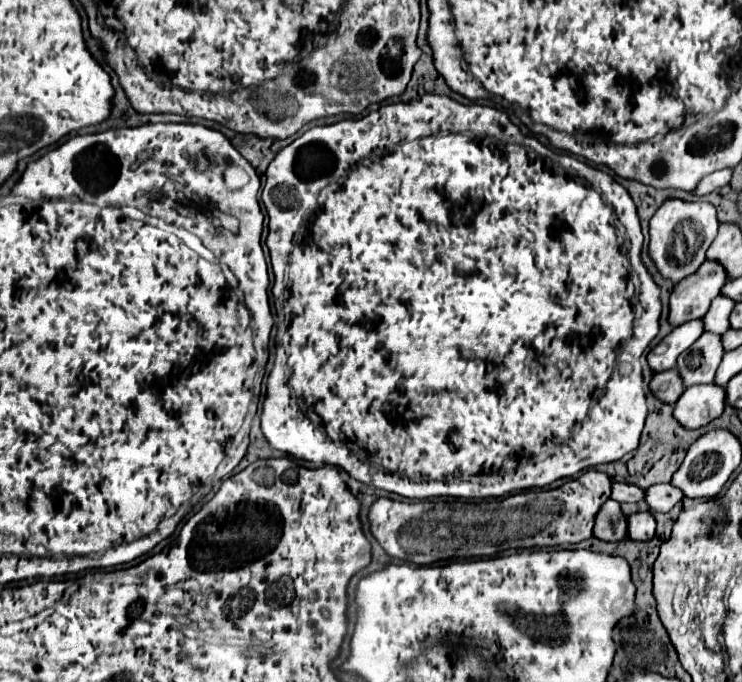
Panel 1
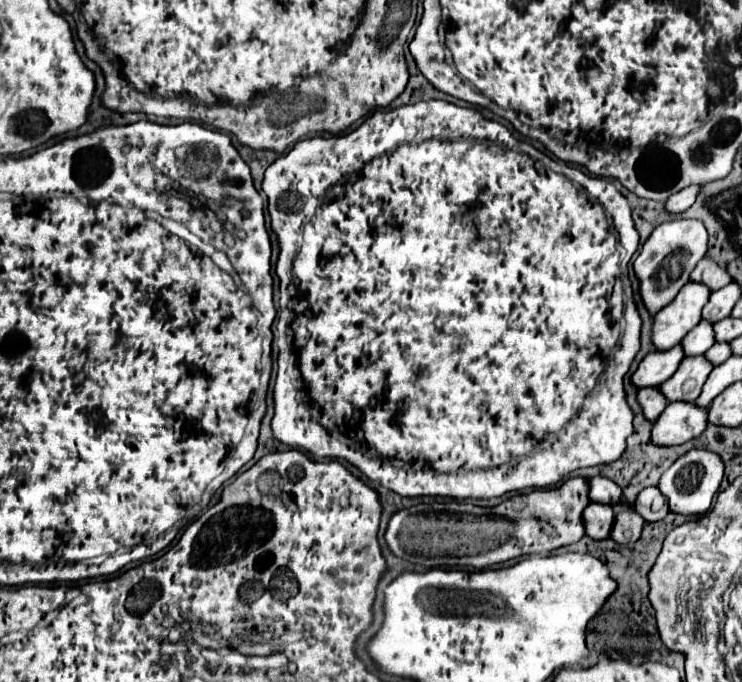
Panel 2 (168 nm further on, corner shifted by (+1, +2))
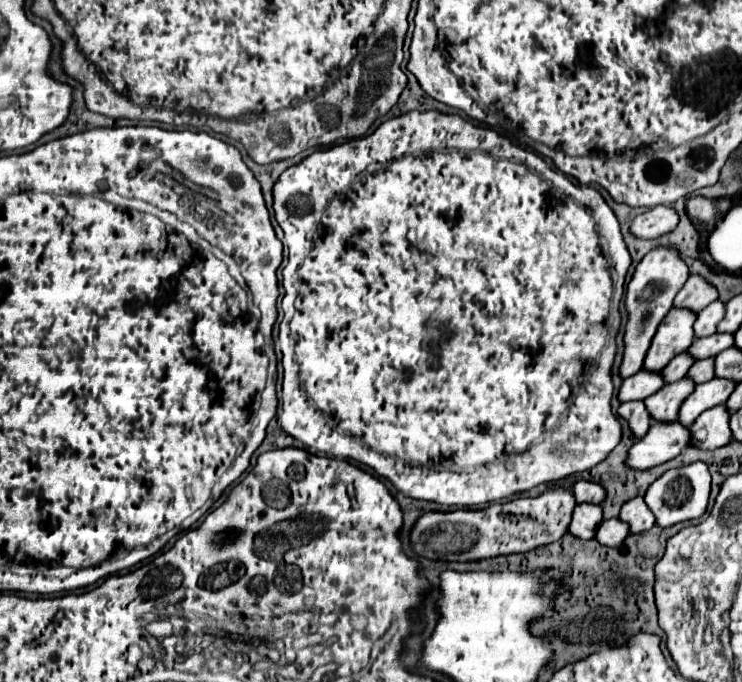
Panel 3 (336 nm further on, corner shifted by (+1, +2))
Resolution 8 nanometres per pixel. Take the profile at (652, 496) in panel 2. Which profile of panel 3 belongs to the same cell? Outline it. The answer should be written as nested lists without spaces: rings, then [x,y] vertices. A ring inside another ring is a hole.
[[[634,497],[628,503],[624,503],[618,519],[630,525],[630,533],[644,533],[650,527],[654,527],[654,515],[646,507],[642,497]]]

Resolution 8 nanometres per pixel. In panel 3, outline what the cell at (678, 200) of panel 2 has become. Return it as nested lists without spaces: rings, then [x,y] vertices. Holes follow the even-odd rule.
[[[660,205],[646,213],[640,213],[632,221],[630,233],[638,239],[658,239],[658,237],[670,233],[676,225],[678,225],[676,211],[666,205]]]

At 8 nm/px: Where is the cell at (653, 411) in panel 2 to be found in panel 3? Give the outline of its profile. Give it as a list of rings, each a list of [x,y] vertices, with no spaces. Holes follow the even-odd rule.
[[[630,401],[630,403],[622,403],[620,409],[618,409],[618,415],[622,419],[628,421],[628,427],[630,427],[630,433],[634,439],[642,439],[650,427],[650,415],[644,407],[642,401]]]

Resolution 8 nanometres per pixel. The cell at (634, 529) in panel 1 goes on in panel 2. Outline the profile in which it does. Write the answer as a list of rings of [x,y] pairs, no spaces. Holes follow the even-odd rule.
[[[634,509],[622,511],[622,513],[616,515],[616,521],[614,521],[614,527],[612,527],[610,537],[616,543],[624,543],[624,545],[636,543],[640,539],[640,533],[642,533],[644,523],[646,521]]]

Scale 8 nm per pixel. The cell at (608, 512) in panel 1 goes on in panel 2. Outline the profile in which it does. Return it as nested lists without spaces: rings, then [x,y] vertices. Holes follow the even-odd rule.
[[[590,503],[584,511],[584,527],[586,535],[592,539],[608,539],[612,531],[612,521],[616,519],[612,505],[604,503]]]

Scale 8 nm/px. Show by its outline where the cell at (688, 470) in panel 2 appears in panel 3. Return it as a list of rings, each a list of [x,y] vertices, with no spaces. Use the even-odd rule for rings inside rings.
[[[698,461],[698,463],[692,463],[692,465],[680,467],[680,469],[666,471],[662,477],[658,477],[648,487],[644,501],[646,501],[648,509],[652,509],[652,513],[656,517],[656,525],[658,527],[670,527],[670,525],[676,525],[676,523],[682,523],[682,521],[700,519],[706,511],[708,495],[710,495],[708,465]]]

